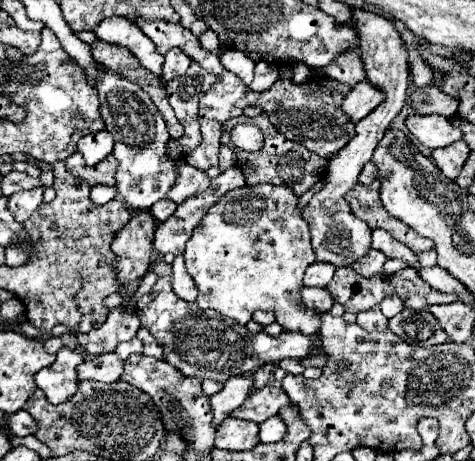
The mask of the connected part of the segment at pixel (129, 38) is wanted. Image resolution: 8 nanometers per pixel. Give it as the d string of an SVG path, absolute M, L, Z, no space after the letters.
M108 18L94 32L104 42L112 42L116 46L128 48L140 60L140 64L144 68L148 68L148 70L152 70L154 74L160 76L164 56L160 56L156 52L154 42L150 38L146 38L134 22L130 22L126 18Z

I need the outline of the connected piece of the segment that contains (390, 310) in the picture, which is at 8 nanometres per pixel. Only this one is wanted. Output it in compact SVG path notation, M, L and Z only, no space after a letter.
M388 296L388 298L382 300L380 308L382 308L382 312L384 312L388 318L394 318L404 306L402 306L402 300L400 300L400 298L396 298L396 296Z

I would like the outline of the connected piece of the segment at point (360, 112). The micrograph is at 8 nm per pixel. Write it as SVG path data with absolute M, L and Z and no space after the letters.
M368 80L358 82L344 98L342 102L342 112L352 120L358 122L364 116L370 114L370 110L374 110L378 104L382 102L382 94L380 90L376 90Z

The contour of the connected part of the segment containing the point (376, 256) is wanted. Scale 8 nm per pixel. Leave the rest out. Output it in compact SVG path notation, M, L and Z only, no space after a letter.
M370 248L360 260L354 260L350 264L352 270L356 270L360 276L374 276L374 274L384 274L382 264L386 262L386 256L382 252L376 252L374 248Z

